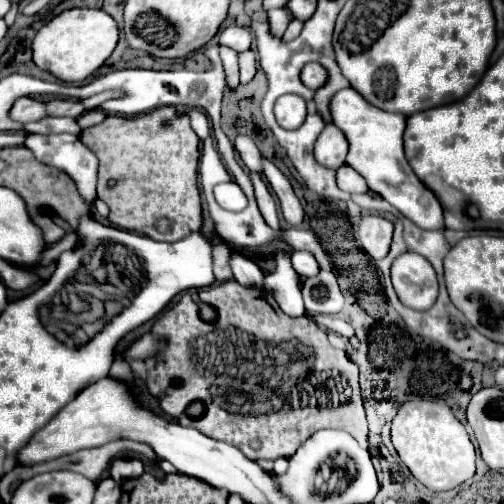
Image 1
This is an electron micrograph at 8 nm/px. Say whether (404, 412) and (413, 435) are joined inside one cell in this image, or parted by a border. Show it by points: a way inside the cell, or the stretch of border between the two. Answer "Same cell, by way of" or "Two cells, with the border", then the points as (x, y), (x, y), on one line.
Same cell, by way of (408, 424)

